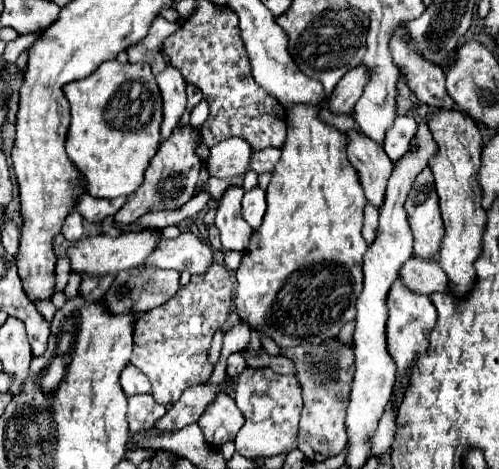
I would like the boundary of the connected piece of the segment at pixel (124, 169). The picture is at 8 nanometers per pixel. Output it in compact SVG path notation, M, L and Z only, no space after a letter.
M109 60L91 76L69 82L63 90L71 104L67 154L83 174L87 194L95 198L133 194L161 142L163 98L151 66Z

